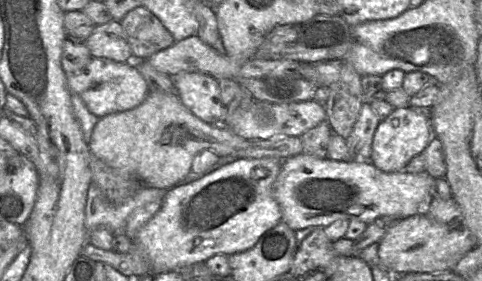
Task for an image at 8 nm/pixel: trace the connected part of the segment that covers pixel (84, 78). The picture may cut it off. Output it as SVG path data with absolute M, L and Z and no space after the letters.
M92 58L85 69L67 77L72 94L78 95L85 106L97 118L131 110L146 99L149 89L133 63L118 63L106 58Z

